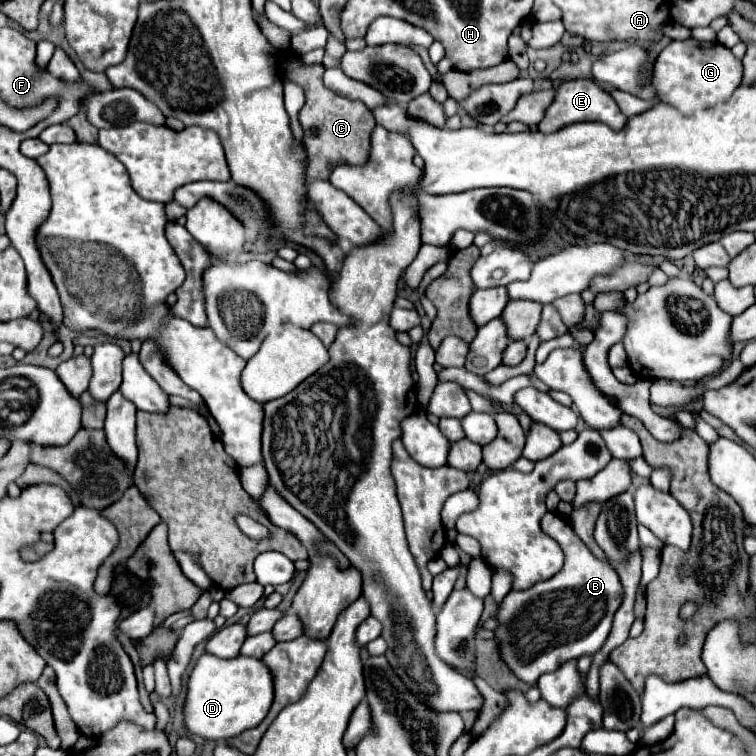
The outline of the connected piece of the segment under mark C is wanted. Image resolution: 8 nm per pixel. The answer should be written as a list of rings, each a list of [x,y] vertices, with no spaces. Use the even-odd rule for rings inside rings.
[[[278,50],[276,52],[276,64],[278,74],[282,82],[294,82],[304,90],[306,102],[300,110],[300,124],[304,128],[302,146],[308,154],[306,164],[306,178],[322,178],[328,180],[330,170],[336,164],[362,164],[368,158],[370,152],[370,134],[376,126],[374,116],[362,102],[354,102],[348,98],[342,98],[328,90],[322,82],[324,66],[322,64],[304,64],[302,58],[294,50]]]

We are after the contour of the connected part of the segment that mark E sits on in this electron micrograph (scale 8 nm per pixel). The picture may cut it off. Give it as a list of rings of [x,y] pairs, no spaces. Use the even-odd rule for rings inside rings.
[[[566,80],[558,86],[556,98],[548,106],[544,120],[538,124],[538,130],[544,134],[550,134],[550,132],[558,132],[570,124],[576,124],[576,122],[604,122],[612,130],[622,130],[622,126],[626,126],[628,118],[620,112],[614,98],[608,92],[600,90],[592,80]]]

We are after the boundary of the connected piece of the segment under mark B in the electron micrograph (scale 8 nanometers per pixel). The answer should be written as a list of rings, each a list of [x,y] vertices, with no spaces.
[[[548,512],[540,526],[560,544],[564,568],[550,580],[538,582],[528,590],[510,590],[494,614],[498,620],[494,640],[498,642],[500,658],[528,686],[534,686],[542,674],[558,670],[568,660],[598,652],[610,634],[614,612],[622,602],[622,586],[616,570],[608,562],[598,560],[582,544],[574,530],[570,530],[568,520],[556,516],[556,512]]]

